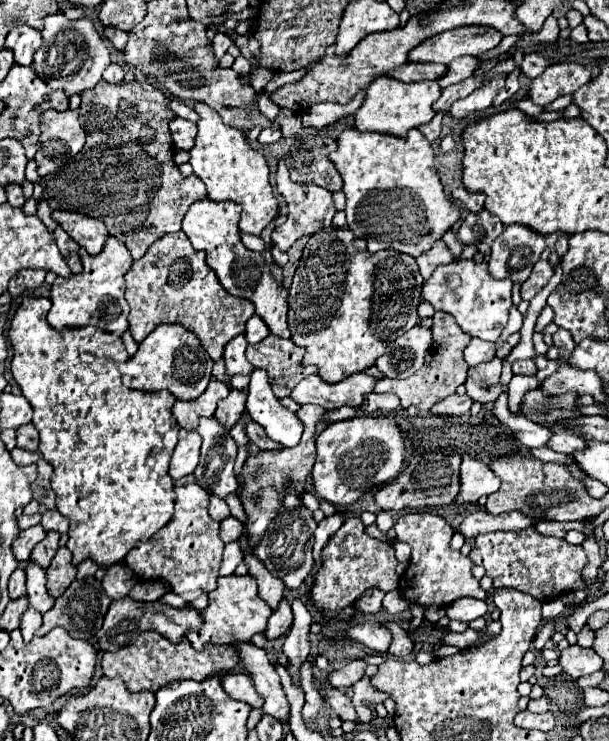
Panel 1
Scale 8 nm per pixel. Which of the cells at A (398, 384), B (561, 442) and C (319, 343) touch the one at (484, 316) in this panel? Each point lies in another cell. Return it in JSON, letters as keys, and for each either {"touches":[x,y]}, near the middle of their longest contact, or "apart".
{"A":{"touches":[455,321]},"B":"apart","C":{"touches":[421,290]}}

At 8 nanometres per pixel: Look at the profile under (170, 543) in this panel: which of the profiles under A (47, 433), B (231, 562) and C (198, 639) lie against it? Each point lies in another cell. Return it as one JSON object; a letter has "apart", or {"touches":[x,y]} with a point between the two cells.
{"A":{"touches":[158,529]},"B":{"touches":[221,559]},"C":{"touches":[216,585]}}

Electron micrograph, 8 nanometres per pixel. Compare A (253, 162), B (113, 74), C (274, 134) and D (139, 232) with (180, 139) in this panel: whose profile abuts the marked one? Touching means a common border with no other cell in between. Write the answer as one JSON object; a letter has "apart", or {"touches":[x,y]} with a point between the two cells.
{"A":{"touches":[194,137]},"B":"apart","C":"apart","D":{"touches":[170,133]}}

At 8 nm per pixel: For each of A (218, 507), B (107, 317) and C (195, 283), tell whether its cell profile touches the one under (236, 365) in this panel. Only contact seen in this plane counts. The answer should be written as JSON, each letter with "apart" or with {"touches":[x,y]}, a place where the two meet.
{"A":"apart","B":"apart","C":{"touches":[228,341]}}

